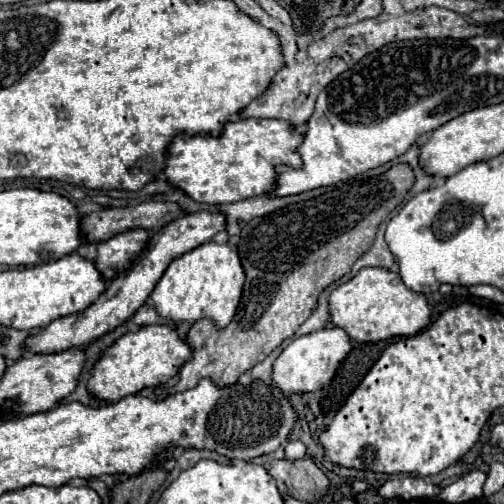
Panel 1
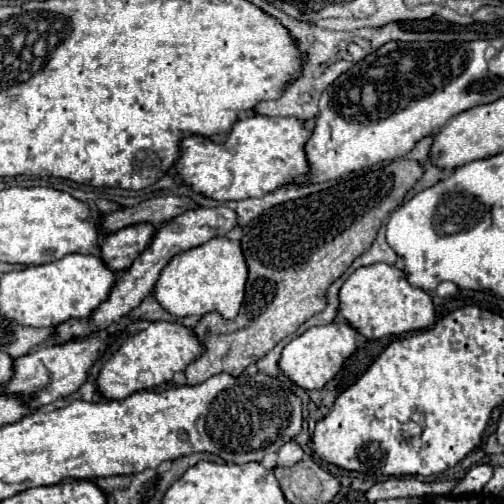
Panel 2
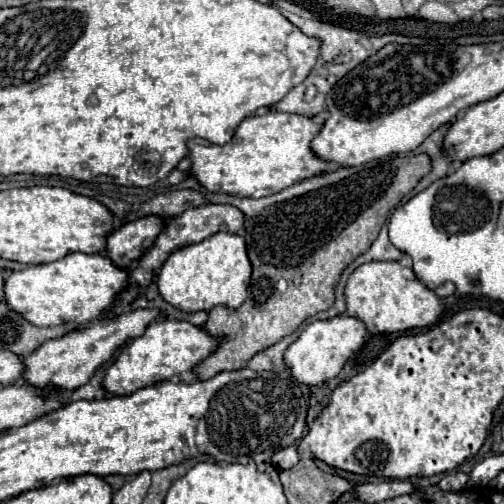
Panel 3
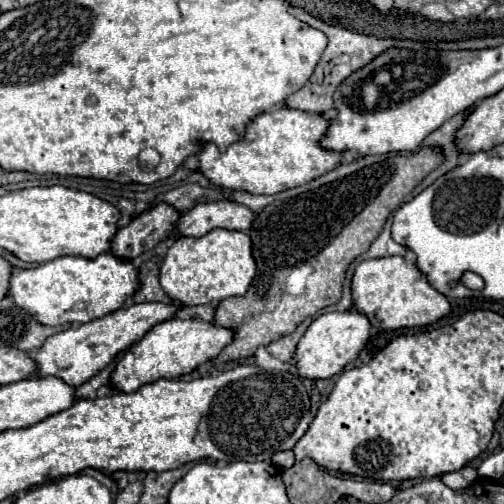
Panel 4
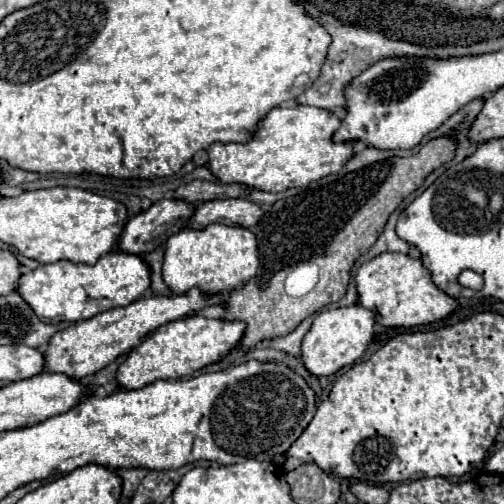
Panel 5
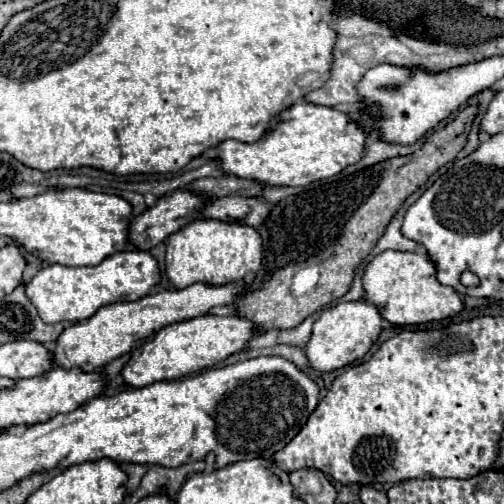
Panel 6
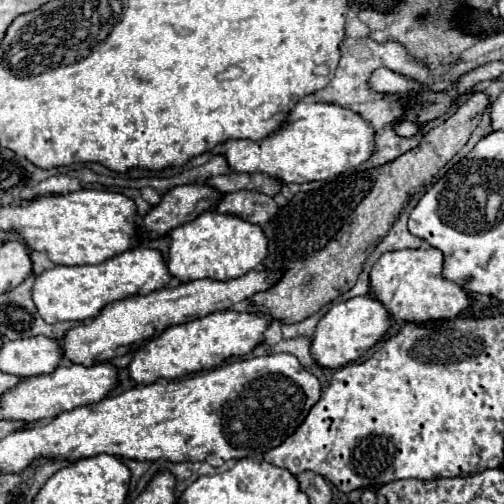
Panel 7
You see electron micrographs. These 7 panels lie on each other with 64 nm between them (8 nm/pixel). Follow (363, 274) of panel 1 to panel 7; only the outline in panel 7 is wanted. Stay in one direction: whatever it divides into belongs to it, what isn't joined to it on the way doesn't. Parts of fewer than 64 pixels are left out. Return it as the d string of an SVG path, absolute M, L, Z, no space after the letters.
M438 248L426 250L394 250L380 256L372 266L370 286L372 294L388 308L390 316L396 322L426 322L426 320L448 320L456 318L464 308L472 306L474 300L470 294L460 288L456 282L442 276L444 256Z

